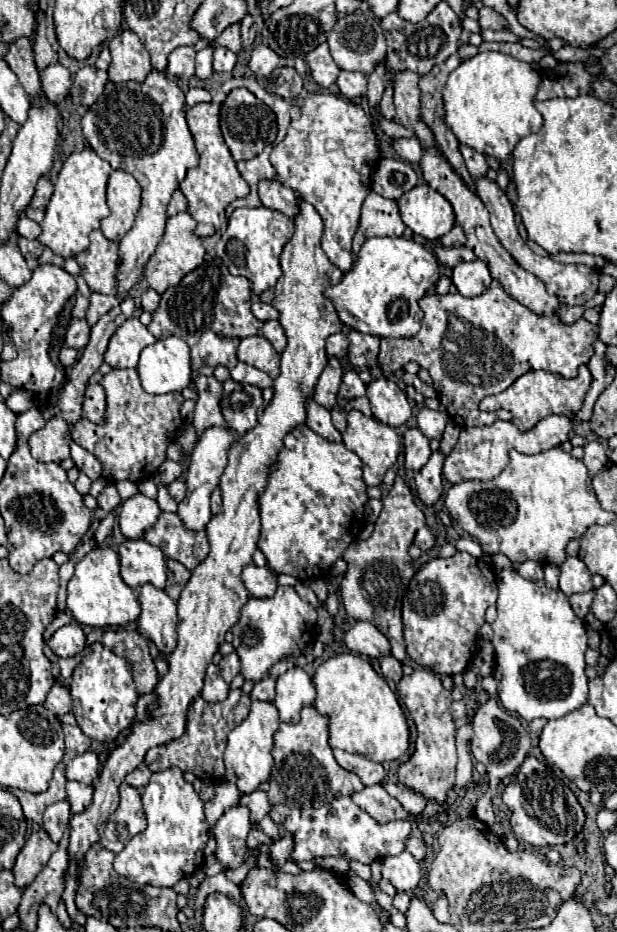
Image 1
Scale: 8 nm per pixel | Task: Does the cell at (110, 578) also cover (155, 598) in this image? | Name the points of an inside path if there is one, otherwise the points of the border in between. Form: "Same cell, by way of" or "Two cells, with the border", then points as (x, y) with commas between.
Two cells, with the border (133, 624), (135, 620), (138, 618), (138, 615), (140, 615), (141, 613), (141, 605), (138, 601), (136, 591)

